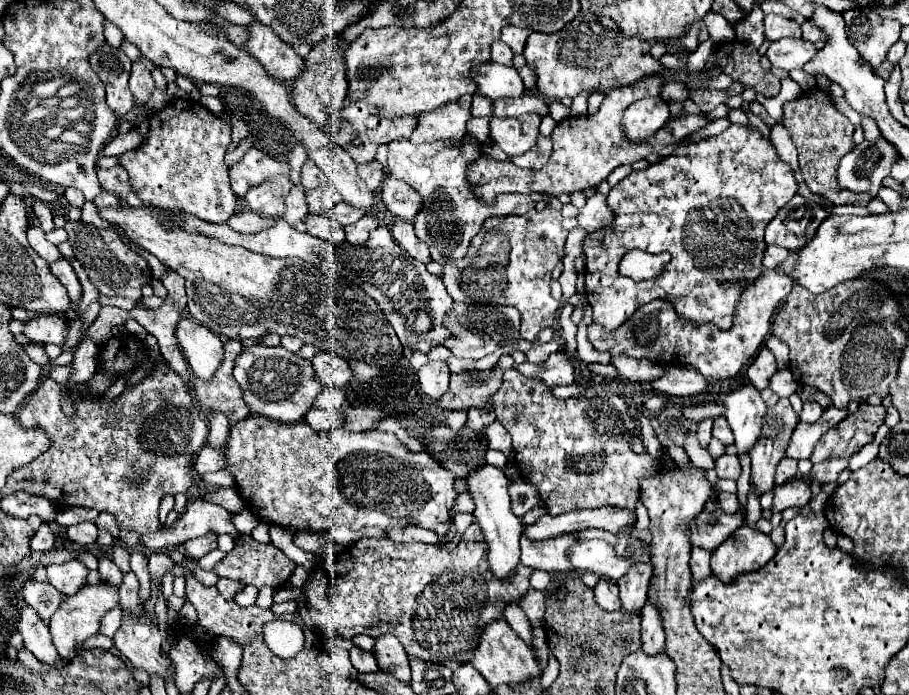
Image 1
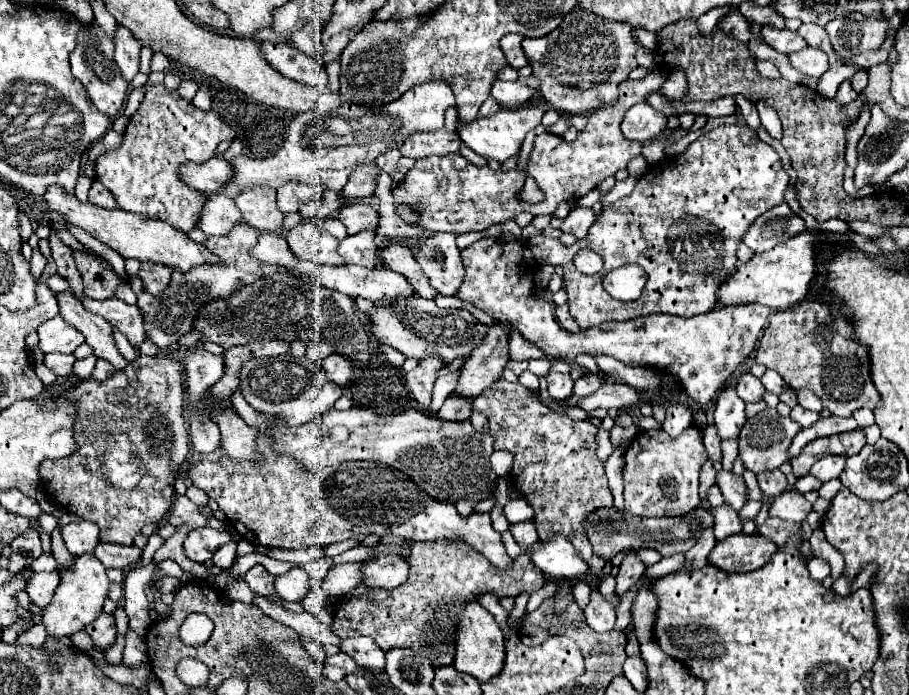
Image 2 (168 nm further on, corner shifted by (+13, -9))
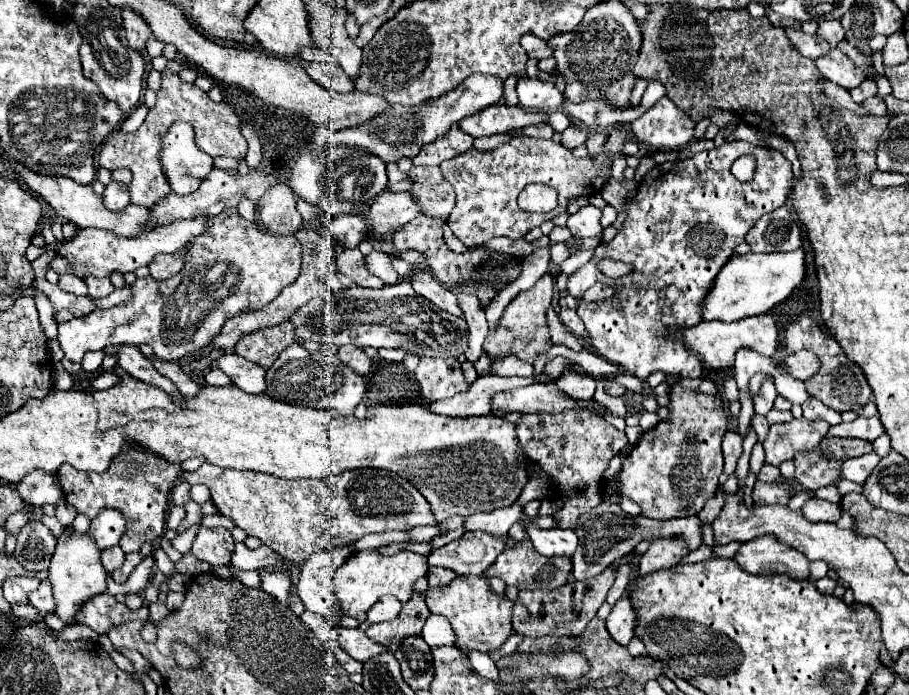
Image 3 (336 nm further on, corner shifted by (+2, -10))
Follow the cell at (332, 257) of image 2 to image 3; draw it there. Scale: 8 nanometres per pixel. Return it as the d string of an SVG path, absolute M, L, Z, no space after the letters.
M359 249L353 251L341 251L337 257L337 265L339 271L347 277L351 277L357 285L361 287L369 287L369 289L381 289L385 283L381 283L381 279L377 279L375 275L371 275L365 267L365 257L361 255Z

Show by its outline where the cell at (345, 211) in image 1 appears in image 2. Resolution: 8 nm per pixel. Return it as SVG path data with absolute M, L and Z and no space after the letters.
M352 204L340 210L338 220L348 228L348 234L378 226L378 212L368 204Z

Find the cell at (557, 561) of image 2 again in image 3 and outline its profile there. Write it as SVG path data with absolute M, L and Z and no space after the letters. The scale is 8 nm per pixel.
M525 511L519 517L519 525L529 535L531 543L535 545L535 549L541 555L573 557L575 547L577 547L577 535L571 529L541 529L541 527L537 527L535 517L527 515Z

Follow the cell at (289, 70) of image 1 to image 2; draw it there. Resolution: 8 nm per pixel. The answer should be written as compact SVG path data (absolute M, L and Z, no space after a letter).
M260 42L260 48L264 52L266 62L280 72L282 76L306 84L306 86L318 86L318 88L326 88L328 86L328 78L326 78L326 70L320 66L320 62L316 62L314 58L304 56L298 50L292 50L290 44L284 42Z

